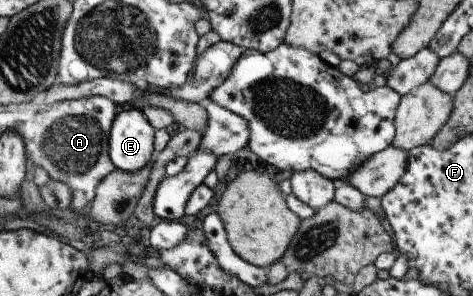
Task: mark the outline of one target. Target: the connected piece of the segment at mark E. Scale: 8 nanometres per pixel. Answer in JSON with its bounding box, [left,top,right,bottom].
[109,107,156,173]

